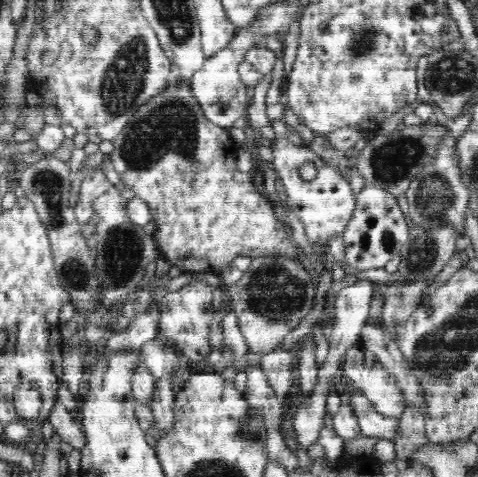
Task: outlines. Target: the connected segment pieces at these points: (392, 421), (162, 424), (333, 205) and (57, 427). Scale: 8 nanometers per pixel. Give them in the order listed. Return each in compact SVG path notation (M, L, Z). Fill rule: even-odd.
M350 388L350 405L360 425L359 430L362 431L362 436L394 440L400 426L398 419L380 414L374 409L366 395L354 388Z
M160 378L156 381L156 390L152 394L152 409L155 418L155 426L162 430L170 430L174 424L174 410L177 394L172 391L173 382L171 378Z
M278 135L274 140L270 140L275 166L275 172L278 172L282 186L286 190L286 206L288 210L298 216L306 228L306 236L310 242L314 244L326 244L332 236L342 236L347 225L352 219L356 209L356 196L348 184L348 180L340 173L340 168L336 165L328 164L328 162L320 155L316 155L316 151L310 150L310 147L296 146L290 140L281 138ZM305 161L314 162L317 168L318 178L310 181L304 181L298 173L300 165Z
M56 401L54 403L54 408L50 412L49 420L52 424L52 429L54 432L58 431L58 437L60 437L60 444L62 442L67 442L71 444L73 448L81 449L86 442L88 442L88 437L84 433L83 427L79 426L72 417L74 412L68 411L62 402Z

